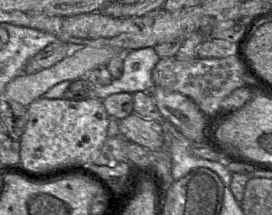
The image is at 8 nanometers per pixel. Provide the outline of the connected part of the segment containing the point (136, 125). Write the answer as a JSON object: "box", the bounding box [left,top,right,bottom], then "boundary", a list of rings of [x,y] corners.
{"box":[119,113,164,152],"boundary":[[[132,113],[119,120],[119,132],[129,142],[139,144],[151,152],[158,152],[163,148],[164,130],[161,123],[155,120]]]}

